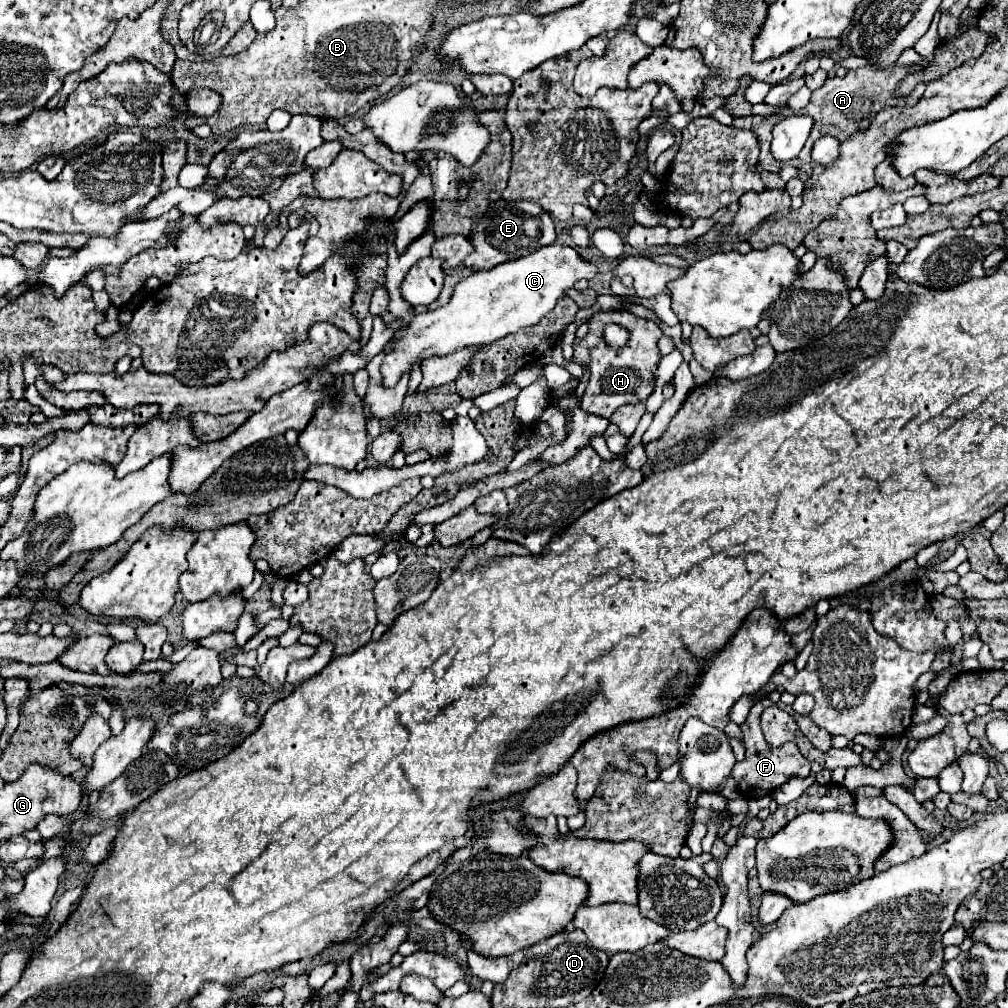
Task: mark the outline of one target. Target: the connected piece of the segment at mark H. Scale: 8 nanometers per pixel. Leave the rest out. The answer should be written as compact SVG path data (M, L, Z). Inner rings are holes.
M609 311L609 313L597 313L589 321L589 333L583 339L575 339L575 361L587 363L591 377L587 383L587 389L583 393L581 409L599 415L599 417L611 417L613 411L627 403L645 401L649 393L653 391L653 377L659 365L659 349L657 341L661 337L659 325L655 321L637 317L629 311ZM607 323L617 323L629 331L629 341L623 349L613 349L603 339L603 327Z

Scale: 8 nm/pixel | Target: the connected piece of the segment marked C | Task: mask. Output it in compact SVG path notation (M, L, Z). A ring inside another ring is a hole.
M559 243L537 249L535 253L505 261L489 271L475 271L461 283L457 283L453 297L447 305L419 313L409 321L401 339L395 341L391 353L385 355L381 365L383 387L397 385L401 375L411 373L415 363L429 357L445 357L469 345L487 345L505 335L517 333L523 327L537 325L555 307L557 299L565 295L577 279L591 281L597 273L597 263L583 261L573 247Z

